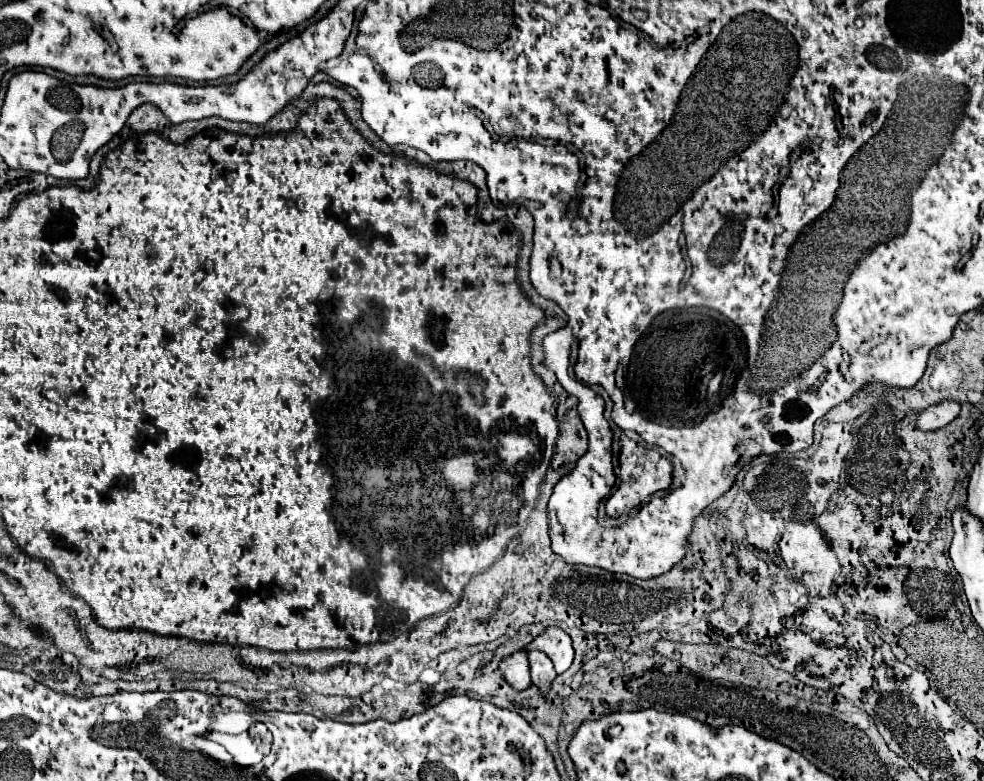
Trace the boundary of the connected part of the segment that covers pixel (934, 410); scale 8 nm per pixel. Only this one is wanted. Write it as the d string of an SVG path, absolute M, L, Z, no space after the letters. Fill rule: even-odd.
M942 401L940 405L928 407L918 417L918 427L922 431L938 431L944 425L952 423L960 415L960 405L954 401Z

